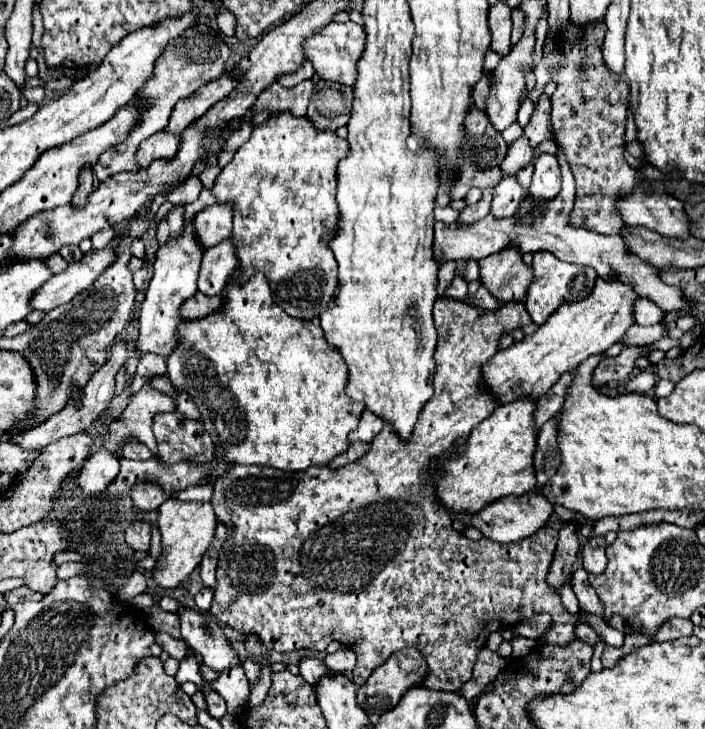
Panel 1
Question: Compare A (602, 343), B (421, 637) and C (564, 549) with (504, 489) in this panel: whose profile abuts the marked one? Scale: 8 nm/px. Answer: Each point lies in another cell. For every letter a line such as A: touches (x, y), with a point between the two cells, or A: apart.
A: touches (518, 398)
B: touches (439, 480)
C: apart

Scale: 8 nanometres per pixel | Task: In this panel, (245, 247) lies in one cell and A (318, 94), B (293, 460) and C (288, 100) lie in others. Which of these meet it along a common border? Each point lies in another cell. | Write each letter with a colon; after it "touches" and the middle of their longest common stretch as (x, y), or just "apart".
A: touches (316, 126)
B: touches (271, 292)
C: touches (290, 113)

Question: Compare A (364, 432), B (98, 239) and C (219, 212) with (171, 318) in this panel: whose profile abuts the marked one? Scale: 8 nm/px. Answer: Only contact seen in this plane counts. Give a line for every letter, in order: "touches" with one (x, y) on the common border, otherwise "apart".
A: apart
B: apart
C: touches (197, 234)

